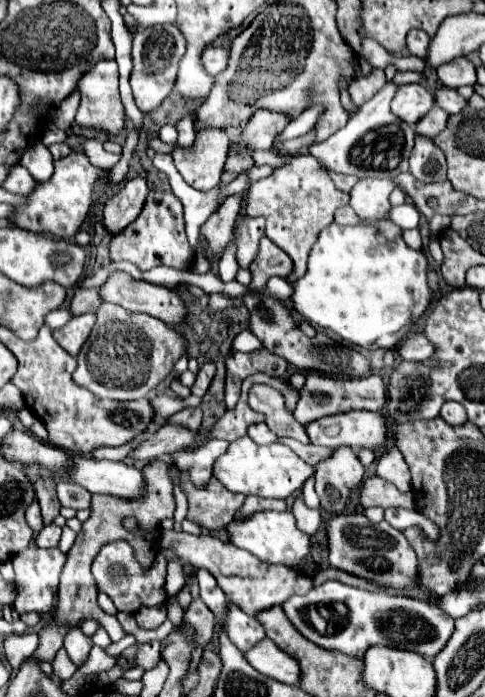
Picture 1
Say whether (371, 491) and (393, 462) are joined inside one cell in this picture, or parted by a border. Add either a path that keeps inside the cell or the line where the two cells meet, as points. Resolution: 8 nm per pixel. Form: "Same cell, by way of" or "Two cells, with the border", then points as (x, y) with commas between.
Two cells, with the border (375, 474), (381, 477), (385, 477), (386, 480), (392, 481), (394, 483), (394, 486), (397, 486), (403, 493), (412, 492)

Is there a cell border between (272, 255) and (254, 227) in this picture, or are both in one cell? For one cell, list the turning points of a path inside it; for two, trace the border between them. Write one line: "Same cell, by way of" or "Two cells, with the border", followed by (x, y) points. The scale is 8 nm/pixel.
Two cells, with the border (249, 269), (252, 260), (254, 260), (254, 258), (258, 255), (260, 240), (265, 235)

